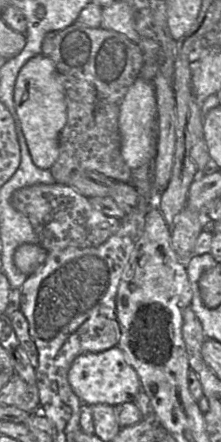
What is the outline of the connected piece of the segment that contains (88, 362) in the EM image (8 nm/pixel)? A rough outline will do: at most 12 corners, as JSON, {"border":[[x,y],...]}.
{"border":[[117,346],[78,356],[68,381],[82,403],[117,406],[142,389]]}

